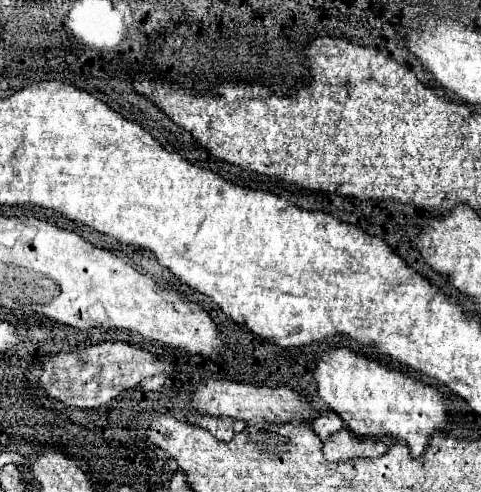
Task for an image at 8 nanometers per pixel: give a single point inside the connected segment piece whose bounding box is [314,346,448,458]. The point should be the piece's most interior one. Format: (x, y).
(372, 400)

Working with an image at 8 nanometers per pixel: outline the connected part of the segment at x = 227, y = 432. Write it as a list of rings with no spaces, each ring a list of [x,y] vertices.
[[[218,418],[216,438],[228,442],[228,440],[232,440],[234,434],[234,420],[232,418]]]

